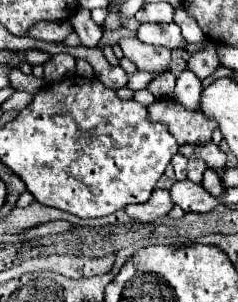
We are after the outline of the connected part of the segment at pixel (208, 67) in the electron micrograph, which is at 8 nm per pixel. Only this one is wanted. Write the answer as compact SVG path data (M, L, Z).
M209 44L203 52L193 54L193 58L191 58L189 64L187 64L187 68L189 68L195 76L199 76L199 80L211 76L219 66L221 66L221 62L219 62L219 58L217 58L215 44Z

